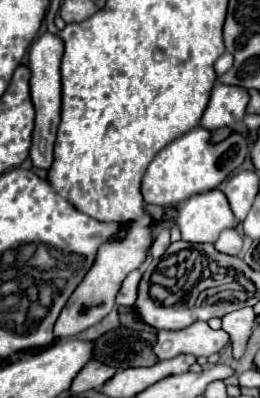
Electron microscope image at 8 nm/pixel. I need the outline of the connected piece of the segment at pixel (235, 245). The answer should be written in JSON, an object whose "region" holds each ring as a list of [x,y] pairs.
{"region":[[[224,229],[214,245],[216,245],[216,249],[218,249],[220,253],[238,255],[240,249],[242,249],[242,235],[240,235],[236,229]]]}

